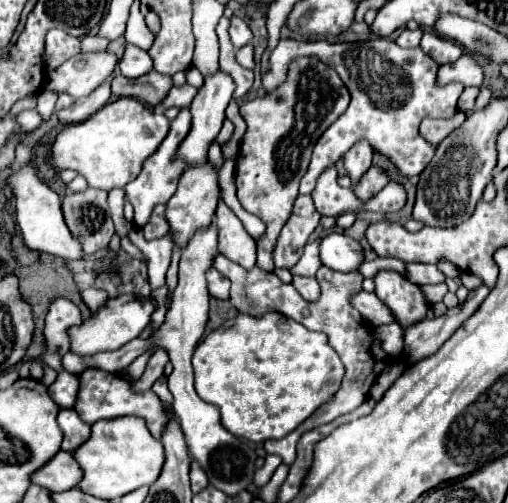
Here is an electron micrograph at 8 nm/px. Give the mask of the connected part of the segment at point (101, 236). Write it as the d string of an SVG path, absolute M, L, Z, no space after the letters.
M88 188L84 192L66 194L62 198L62 212L72 236L82 244L84 254L104 250L114 236L104 190Z

